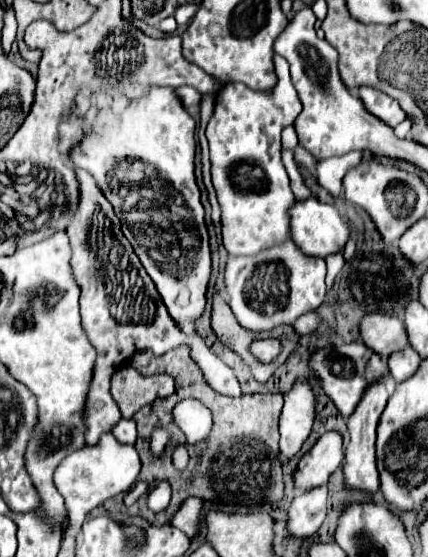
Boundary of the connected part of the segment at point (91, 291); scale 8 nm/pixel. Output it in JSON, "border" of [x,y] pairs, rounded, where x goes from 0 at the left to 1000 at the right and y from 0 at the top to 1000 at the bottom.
{"border":[[[175,303],[175,314],[185,325],[185,368],[171,397],[157,408],[171,451],[166,487],[189,519],[185,533],[189,587],[203,598],[208,616],[227,630],[227,645],[217,655],[217,680],[208,691],[203,724],[194,738],[194,756],[203,763],[199,792],[217,799],[222,788],[231,788],[231,777],[255,774],[283,752],[283,738],[255,706],[255,684],[269,662],[297,652],[320,627],[325,630],[348,627],[362,637],[381,637],[386,630],[423,616],[437,616],[446,623],[446,637],[456,641],[460,655],[474,662],[484,688],[516,709],[558,713],[563,695],[544,662],[526,655],[474,616],[474,609],[460,598],[432,601],[423,587],[404,576],[404,569],[390,562],[376,530],[367,526],[353,497],[339,490],[311,443],[292,429],[283,400],[264,382],[259,364],[227,339],[222,321],[194,303]]]}

